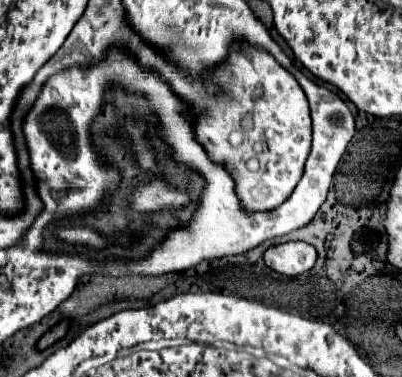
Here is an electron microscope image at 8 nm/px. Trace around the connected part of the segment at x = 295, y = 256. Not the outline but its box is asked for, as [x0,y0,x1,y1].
[265,241,317,275]

